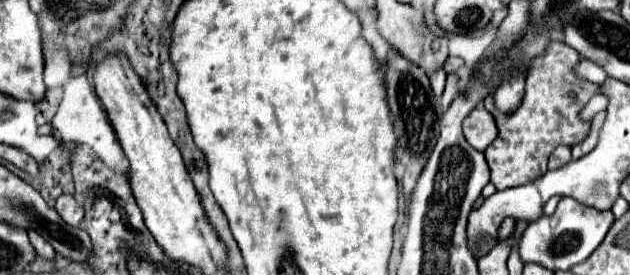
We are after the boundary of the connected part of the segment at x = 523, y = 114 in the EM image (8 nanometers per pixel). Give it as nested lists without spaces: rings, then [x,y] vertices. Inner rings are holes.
[[[559,41],[549,43],[549,51],[541,59],[533,59],[533,67],[527,75],[525,95],[517,111],[499,113],[495,107],[493,95],[489,95],[483,105],[489,109],[497,121],[499,137],[485,151],[487,163],[491,167],[491,181],[497,189],[509,189],[525,185],[547,171],[547,159],[551,151],[559,145],[575,145],[589,133],[589,123],[579,119],[581,107],[597,95],[597,85],[583,81],[575,75],[573,67],[579,63],[579,53]],[[569,91],[575,91],[577,97],[571,99]]]

